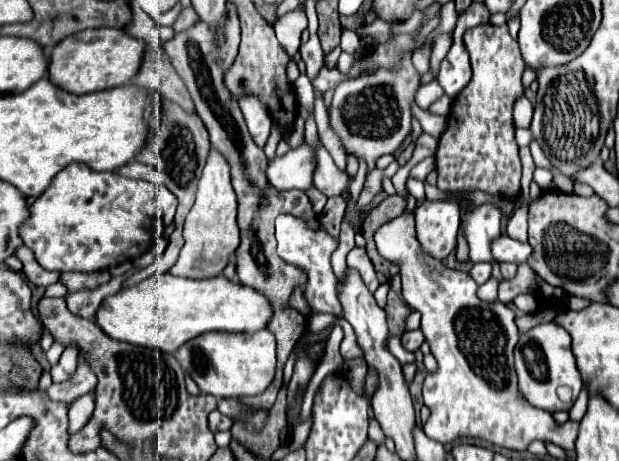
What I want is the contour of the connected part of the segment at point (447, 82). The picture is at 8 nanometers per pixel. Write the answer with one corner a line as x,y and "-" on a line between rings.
454,35
452,49
444,57
444,61
440,63
438,83
442,85
446,95
456,97
468,85
470,77
472,77
472,69
470,69
468,51
466,51
466,47
462,43
462,37

